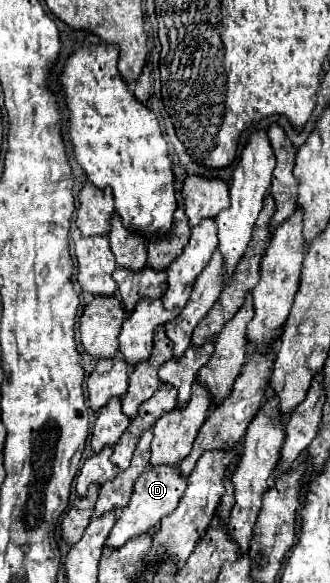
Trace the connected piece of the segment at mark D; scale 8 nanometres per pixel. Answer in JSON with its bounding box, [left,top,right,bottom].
[108,466,188,548]

